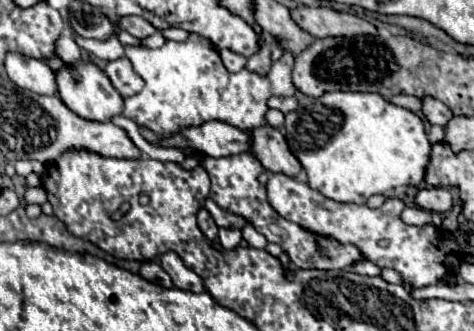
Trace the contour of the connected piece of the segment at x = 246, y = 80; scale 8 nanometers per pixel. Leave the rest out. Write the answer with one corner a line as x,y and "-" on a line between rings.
189,34
185,42
167,40
161,48
125,46
125,56
131,60
133,70
143,78
145,88
139,94
125,98
123,116
151,128
161,138
169,138
183,128
199,126
207,120
221,120
241,130
255,130
265,126
267,100
271,96
293,96
291,82
293,54
283,52
279,62
261,76
243,68
241,72
227,72
217,48
199,34

